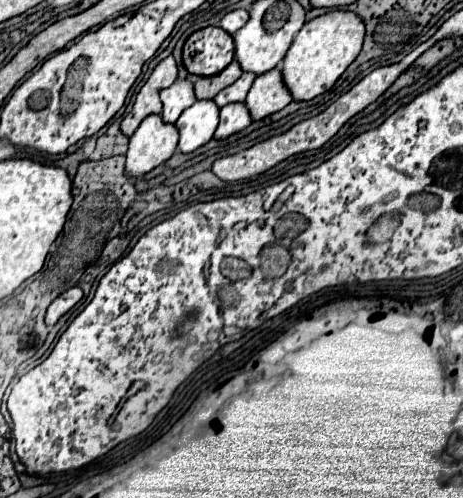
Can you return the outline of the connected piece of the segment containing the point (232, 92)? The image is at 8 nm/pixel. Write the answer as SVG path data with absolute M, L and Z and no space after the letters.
M250 71L242 73L242 75L240 75L240 79L238 79L238 81L234 81L232 85L228 85L226 89L222 89L222 91L214 97L214 101L218 103L218 107L222 107L222 105L226 105L226 103L246 99L246 95L248 95L248 91L250 91L250 87L252 87L254 79L256 79L256 75L254 75L254 73L250 73Z

